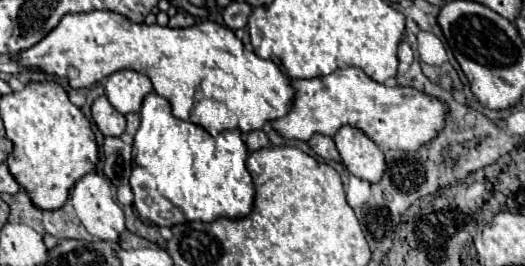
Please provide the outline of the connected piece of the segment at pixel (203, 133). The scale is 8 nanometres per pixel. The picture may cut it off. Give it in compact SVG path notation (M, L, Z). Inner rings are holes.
M150 92L144 98L140 118L142 122L134 136L134 166L130 176L130 186L134 192L134 208L140 216L150 218L158 226L172 226L178 222L192 222L192 220L212 222L220 216L244 218L252 212L256 188L244 166L248 148L238 128L222 130L218 136L212 136L200 124L176 118L172 114L170 102L156 92Z

